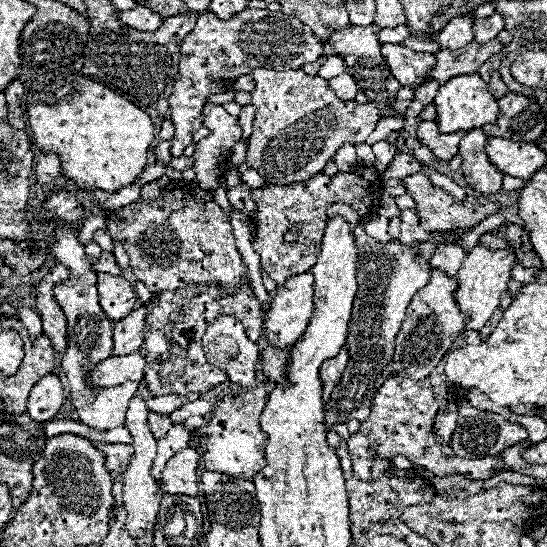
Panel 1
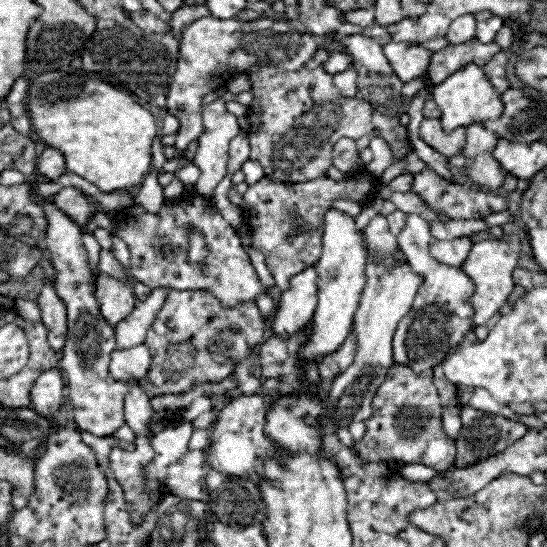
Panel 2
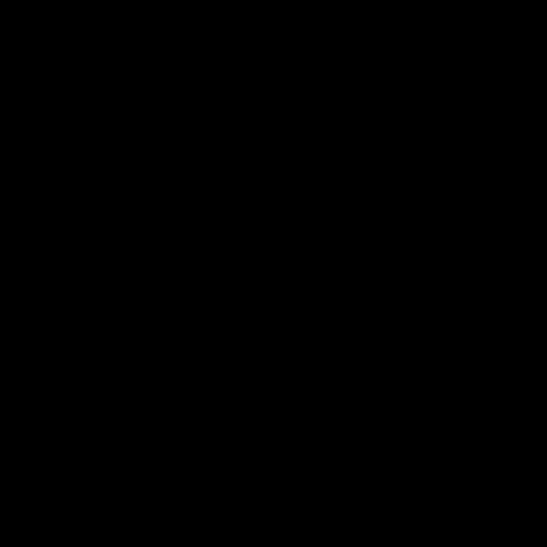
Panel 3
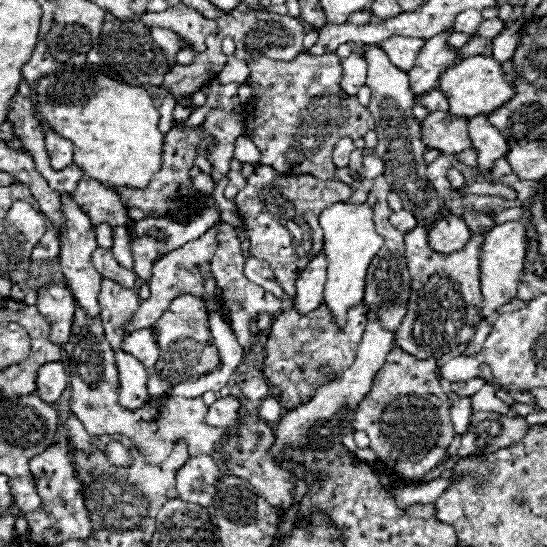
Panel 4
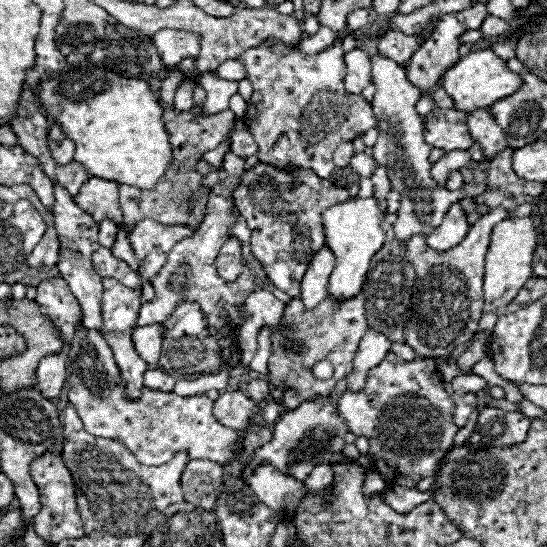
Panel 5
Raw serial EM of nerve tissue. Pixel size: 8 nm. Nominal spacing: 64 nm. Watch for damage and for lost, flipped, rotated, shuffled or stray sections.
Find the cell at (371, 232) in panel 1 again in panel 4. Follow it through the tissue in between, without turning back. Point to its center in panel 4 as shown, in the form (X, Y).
(388, 286)

